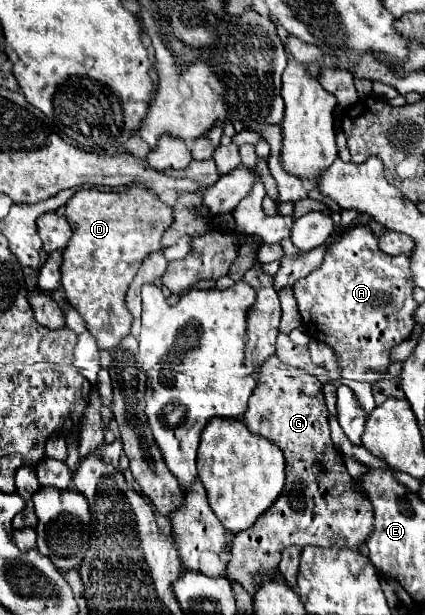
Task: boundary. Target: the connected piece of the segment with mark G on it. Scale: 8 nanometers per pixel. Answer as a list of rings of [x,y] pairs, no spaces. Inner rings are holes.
[[[271,355],[259,367],[257,387],[253,391],[253,397],[249,399],[249,409],[243,415],[243,423],[249,427],[249,431],[267,437],[283,451],[285,465],[287,465],[285,467],[285,489],[281,491],[281,497],[257,519],[257,525],[253,525],[253,529],[245,529],[245,533],[237,533],[231,543],[231,561],[227,565],[227,579],[239,581],[249,591],[249,595],[255,595],[257,587],[273,579],[271,573],[279,565],[281,551],[285,547],[289,545],[333,547],[337,543],[339,547],[357,549],[373,533],[373,507],[367,501],[365,489],[357,485],[359,481],[347,473],[343,455],[339,453],[339,449],[335,449],[331,441],[329,411],[325,405],[325,397],[321,391],[311,397],[303,389],[323,389],[323,383],[317,377],[305,373],[303,369],[291,367],[279,361],[277,355]]]

